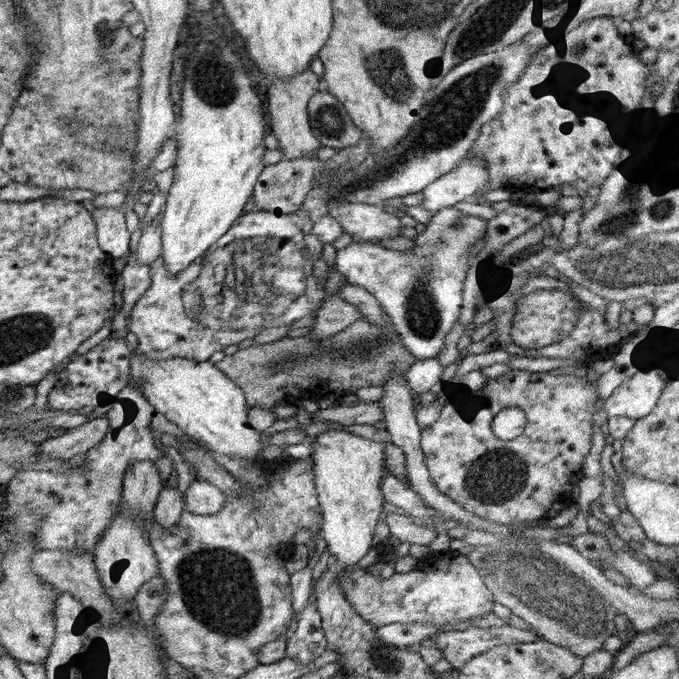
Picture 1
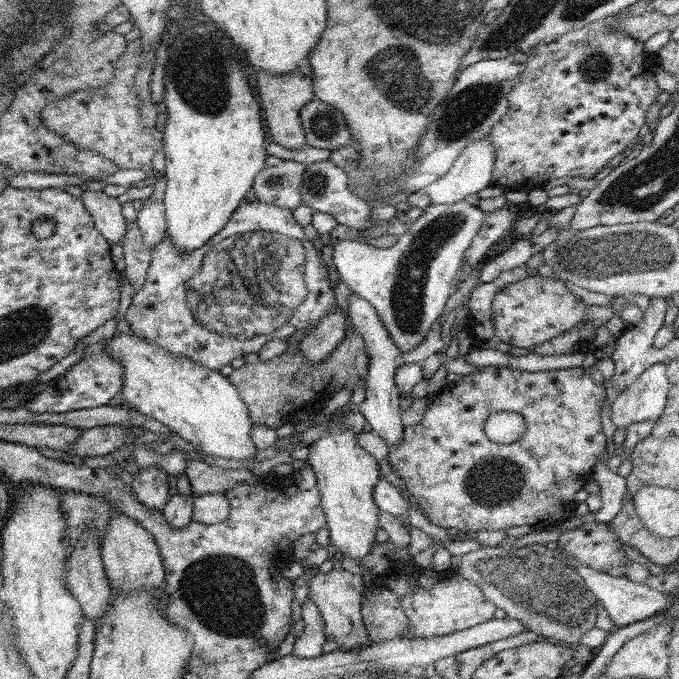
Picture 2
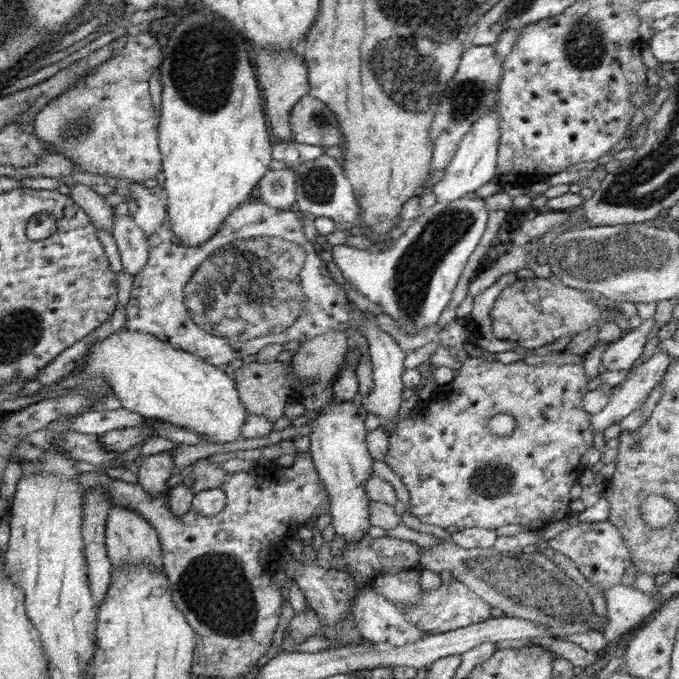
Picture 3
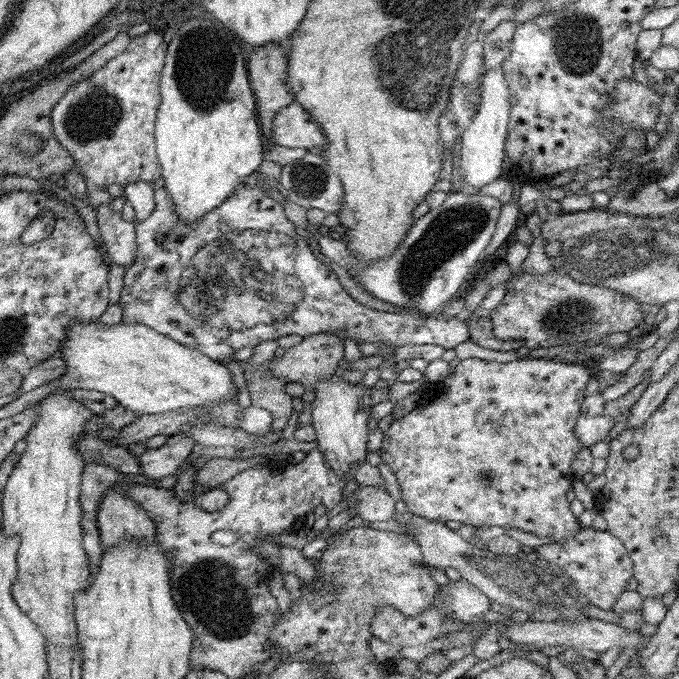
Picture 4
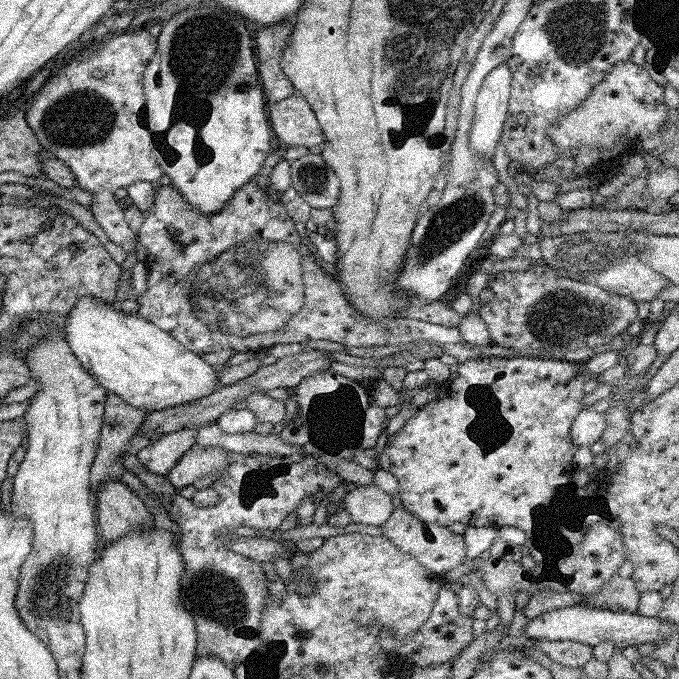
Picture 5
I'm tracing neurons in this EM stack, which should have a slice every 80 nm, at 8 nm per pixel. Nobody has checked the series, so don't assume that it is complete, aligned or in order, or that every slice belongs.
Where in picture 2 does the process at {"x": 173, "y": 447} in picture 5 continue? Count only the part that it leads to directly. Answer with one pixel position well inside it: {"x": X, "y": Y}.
{"x": 152, "y": 487}

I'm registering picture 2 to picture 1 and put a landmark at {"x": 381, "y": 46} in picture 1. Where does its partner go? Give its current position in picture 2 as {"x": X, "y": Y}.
{"x": 389, "y": 48}

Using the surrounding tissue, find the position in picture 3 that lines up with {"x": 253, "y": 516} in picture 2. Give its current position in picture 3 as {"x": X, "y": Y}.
{"x": 251, "y": 511}

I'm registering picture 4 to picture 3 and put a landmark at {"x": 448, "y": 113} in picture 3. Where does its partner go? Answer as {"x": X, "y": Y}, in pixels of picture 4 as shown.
{"x": 450, "y": 110}

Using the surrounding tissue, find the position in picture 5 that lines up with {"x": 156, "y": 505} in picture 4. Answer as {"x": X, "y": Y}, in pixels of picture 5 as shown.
{"x": 156, "y": 507}

